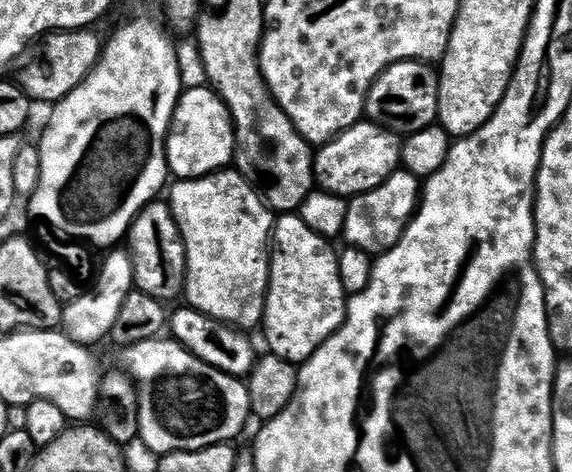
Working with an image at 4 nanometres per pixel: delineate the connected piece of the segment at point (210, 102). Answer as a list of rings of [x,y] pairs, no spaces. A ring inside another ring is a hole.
[[[203,87],[181,91],[176,113],[172,116],[172,126],[168,129],[168,171],[180,180],[196,180],[199,176],[210,176],[227,169],[236,154],[236,127],[232,124],[228,107],[211,87]]]

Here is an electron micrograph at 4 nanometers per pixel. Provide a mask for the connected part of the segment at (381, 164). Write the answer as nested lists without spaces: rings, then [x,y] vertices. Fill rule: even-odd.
[[[371,122],[358,123],[315,153],[316,184],[325,192],[345,198],[365,196],[370,190],[382,186],[382,182],[401,167],[401,147],[401,137],[395,132],[387,132]]]

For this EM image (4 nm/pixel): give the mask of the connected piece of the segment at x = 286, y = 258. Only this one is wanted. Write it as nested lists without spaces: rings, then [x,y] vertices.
[[[284,214],[279,220],[282,221],[282,226],[274,226],[274,235],[280,239],[282,254],[270,256],[268,301],[264,307],[262,333],[268,339],[267,351],[271,355],[299,366],[310,359],[344,325],[344,318],[348,315],[348,300],[342,278],[338,274],[340,258],[337,249],[332,249],[333,245],[323,236],[314,238],[314,230],[302,222],[299,214]]]

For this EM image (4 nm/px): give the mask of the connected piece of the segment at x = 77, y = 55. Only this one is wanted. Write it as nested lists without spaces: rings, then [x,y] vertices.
[[[57,30],[51,33],[43,44],[44,53],[40,60],[25,66],[24,73],[18,77],[18,83],[33,101],[45,100],[48,106],[52,106],[65,100],[96,69],[102,59],[102,40],[100,42],[92,30],[80,30],[75,34],[68,30]]]

